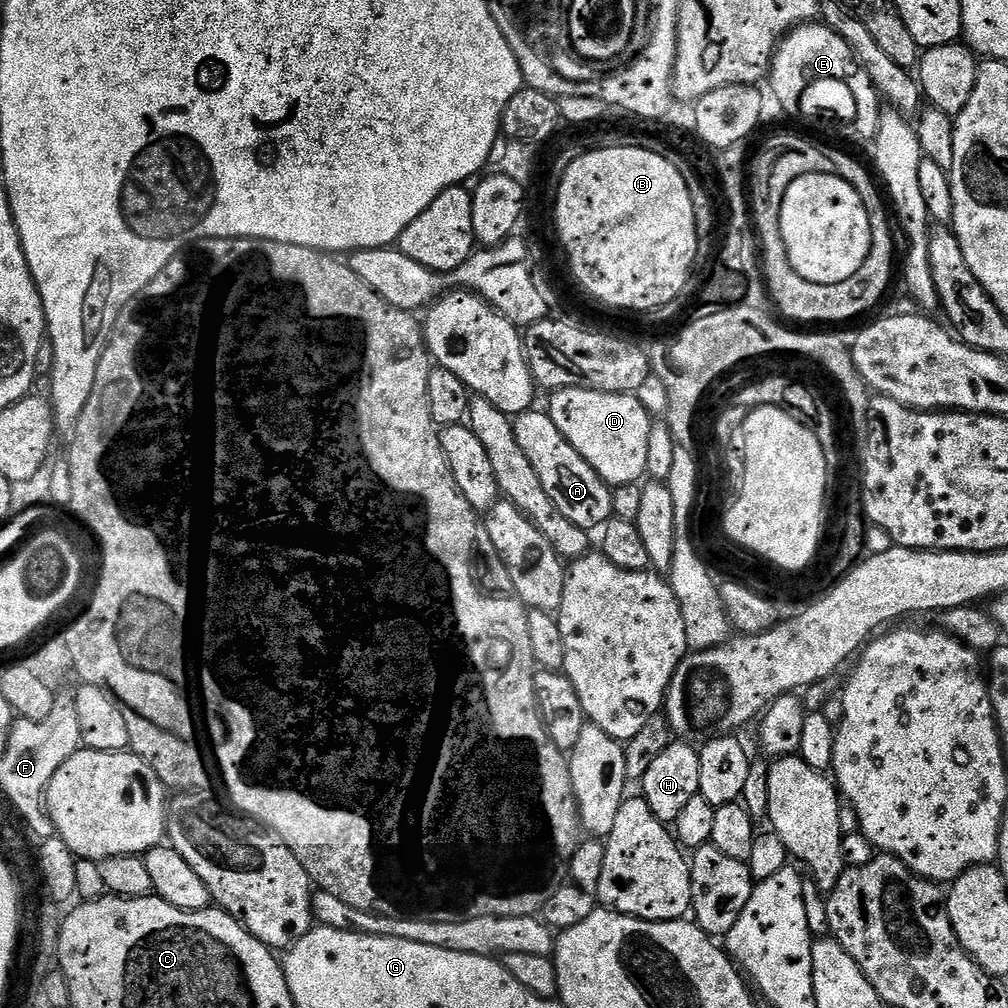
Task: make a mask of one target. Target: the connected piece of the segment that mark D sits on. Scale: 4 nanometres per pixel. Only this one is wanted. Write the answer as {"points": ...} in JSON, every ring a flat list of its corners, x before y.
{"points":[[577,386,561,388,551,393,552,401,546,405,554,426,586,458,586,462,609,486,635,484,645,479,646,449,654,420,636,394,627,392,599,392,593,388]]}

